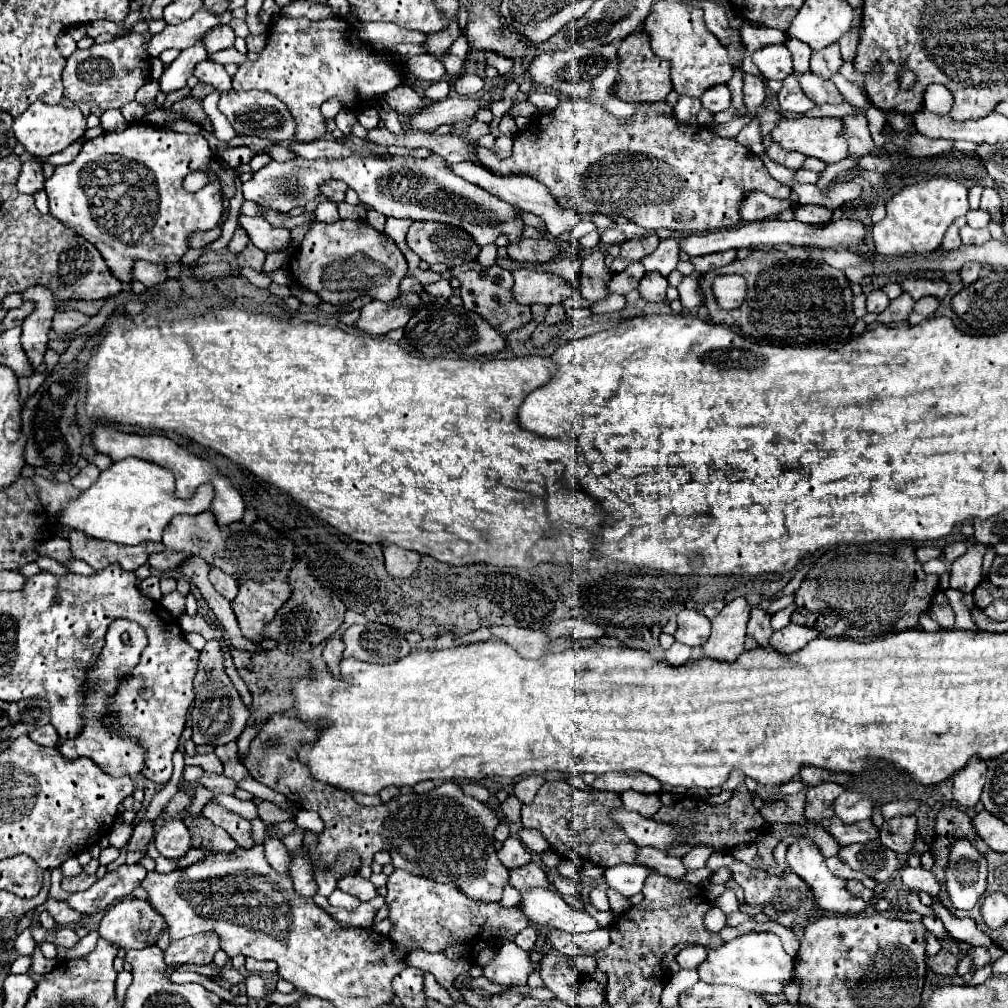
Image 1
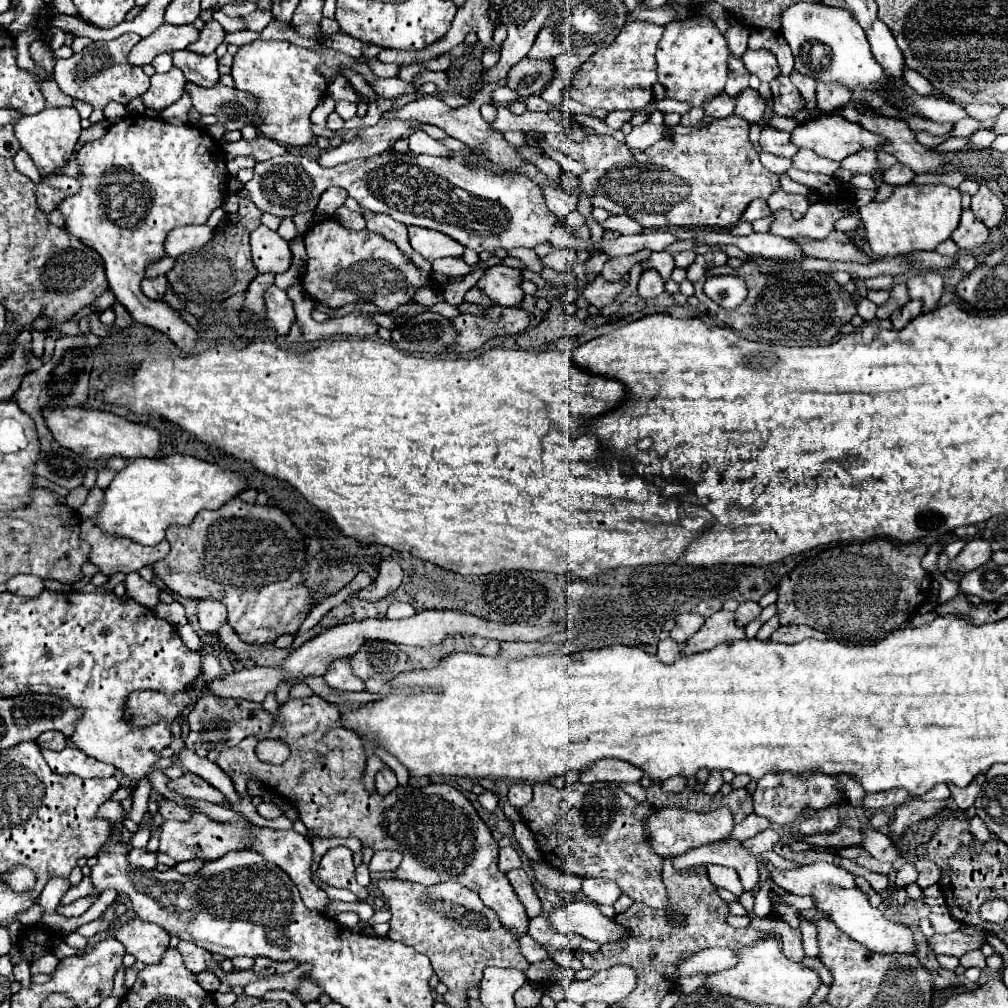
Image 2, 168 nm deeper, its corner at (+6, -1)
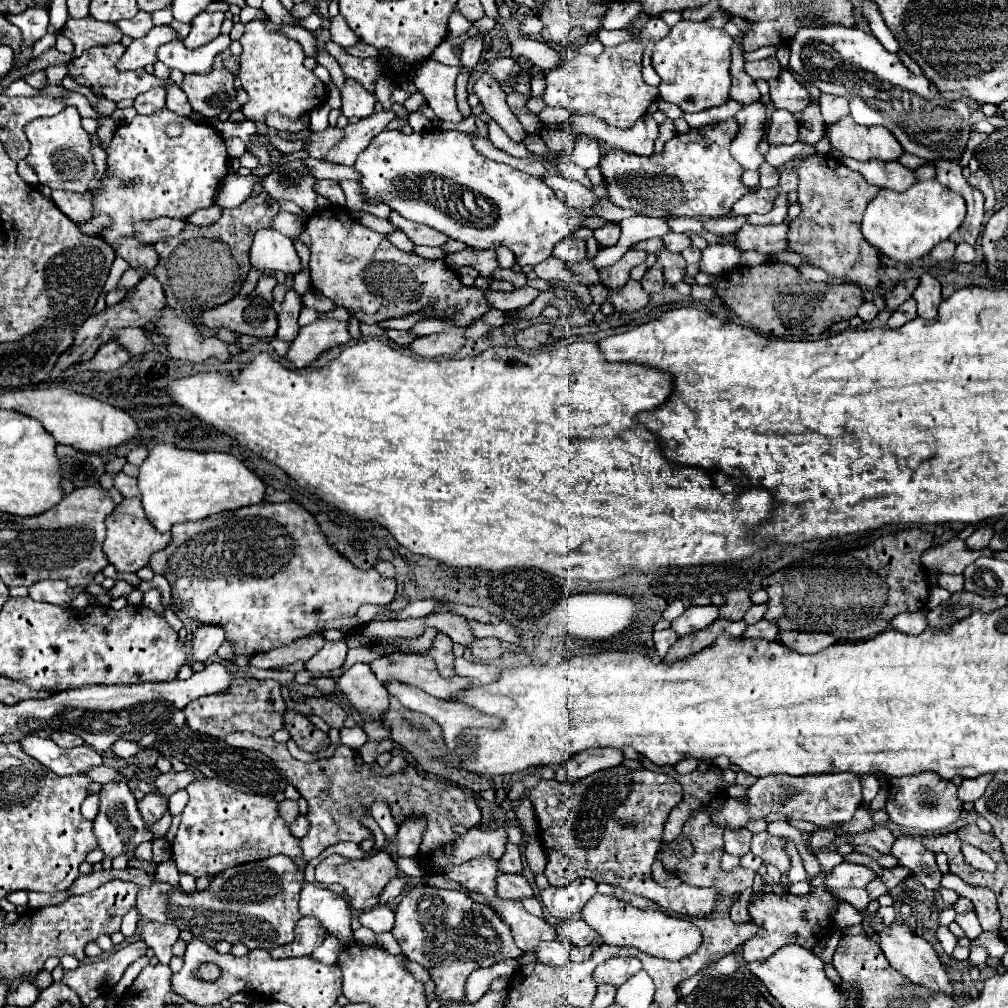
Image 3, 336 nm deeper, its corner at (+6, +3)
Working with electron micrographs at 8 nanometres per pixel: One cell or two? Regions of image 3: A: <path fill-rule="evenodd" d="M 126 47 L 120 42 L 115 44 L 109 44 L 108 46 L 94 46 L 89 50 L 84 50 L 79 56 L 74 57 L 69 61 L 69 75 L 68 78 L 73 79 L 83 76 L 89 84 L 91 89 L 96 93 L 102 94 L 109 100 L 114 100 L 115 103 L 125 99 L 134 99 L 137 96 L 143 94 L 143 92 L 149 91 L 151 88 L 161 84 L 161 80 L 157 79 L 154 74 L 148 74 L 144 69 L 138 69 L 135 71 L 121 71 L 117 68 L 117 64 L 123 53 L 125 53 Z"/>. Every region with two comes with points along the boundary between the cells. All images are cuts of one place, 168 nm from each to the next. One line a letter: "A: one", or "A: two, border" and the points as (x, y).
A: one

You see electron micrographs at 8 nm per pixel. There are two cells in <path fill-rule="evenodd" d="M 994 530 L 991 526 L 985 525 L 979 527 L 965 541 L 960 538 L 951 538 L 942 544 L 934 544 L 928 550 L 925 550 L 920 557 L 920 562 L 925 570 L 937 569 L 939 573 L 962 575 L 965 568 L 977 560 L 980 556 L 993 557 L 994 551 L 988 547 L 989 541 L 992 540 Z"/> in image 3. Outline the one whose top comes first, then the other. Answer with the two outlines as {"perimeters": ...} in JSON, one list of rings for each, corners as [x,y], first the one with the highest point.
{"perimeters":[[[[991,526],[979,527],[964,541],[964,546],[969,550],[984,550],[987,548],[989,541],[992,540],[993,535],[994,530]]],[[[955,537],[925,550],[920,562],[925,570],[937,569],[939,573],[962,575],[974,560],[980,556],[993,557],[993,554],[988,546],[984,550],[969,550],[962,539]]]]}

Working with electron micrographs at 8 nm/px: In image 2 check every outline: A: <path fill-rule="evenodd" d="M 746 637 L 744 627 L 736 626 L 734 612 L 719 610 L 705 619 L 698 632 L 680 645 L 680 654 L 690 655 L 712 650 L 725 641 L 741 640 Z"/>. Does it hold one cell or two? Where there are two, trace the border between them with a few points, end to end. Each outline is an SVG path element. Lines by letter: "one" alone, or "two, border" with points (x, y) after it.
A: one

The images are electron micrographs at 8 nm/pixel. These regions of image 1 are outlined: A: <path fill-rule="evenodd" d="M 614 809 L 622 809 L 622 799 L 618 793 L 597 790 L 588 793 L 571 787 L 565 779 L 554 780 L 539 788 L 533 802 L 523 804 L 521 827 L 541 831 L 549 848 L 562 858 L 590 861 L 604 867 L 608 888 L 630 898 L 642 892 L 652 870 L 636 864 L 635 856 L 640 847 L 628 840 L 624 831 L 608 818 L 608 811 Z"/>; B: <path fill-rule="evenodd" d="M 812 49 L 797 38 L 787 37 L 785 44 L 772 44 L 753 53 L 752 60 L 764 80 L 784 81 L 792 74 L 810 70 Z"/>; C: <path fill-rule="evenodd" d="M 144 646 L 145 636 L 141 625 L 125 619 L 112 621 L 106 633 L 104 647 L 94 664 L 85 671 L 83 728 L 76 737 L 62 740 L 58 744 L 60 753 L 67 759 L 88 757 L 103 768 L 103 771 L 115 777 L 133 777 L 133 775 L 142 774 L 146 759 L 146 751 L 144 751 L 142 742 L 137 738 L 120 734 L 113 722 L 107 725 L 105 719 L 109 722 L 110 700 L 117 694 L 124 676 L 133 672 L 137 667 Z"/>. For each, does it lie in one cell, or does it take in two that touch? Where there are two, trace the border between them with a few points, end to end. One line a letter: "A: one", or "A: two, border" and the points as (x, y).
A: two, border (635, 864), (620, 863), (605, 868)
B: two, border (784, 44), (792, 57), (794, 73)
C: one

